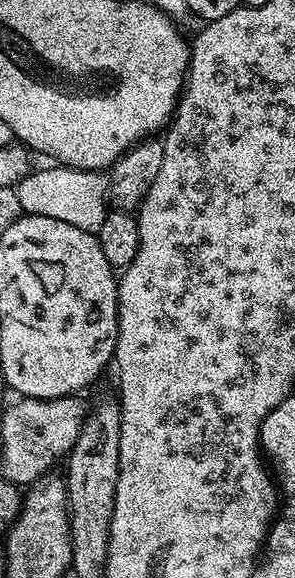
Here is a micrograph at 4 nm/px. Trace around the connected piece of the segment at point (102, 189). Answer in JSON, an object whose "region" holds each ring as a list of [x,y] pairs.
{"region":[[[46,165],[43,171],[31,170],[16,184],[20,205],[28,215],[56,217],[56,221],[68,221],[76,229],[97,232],[108,210],[108,179],[101,171],[85,171],[79,167]]]}

